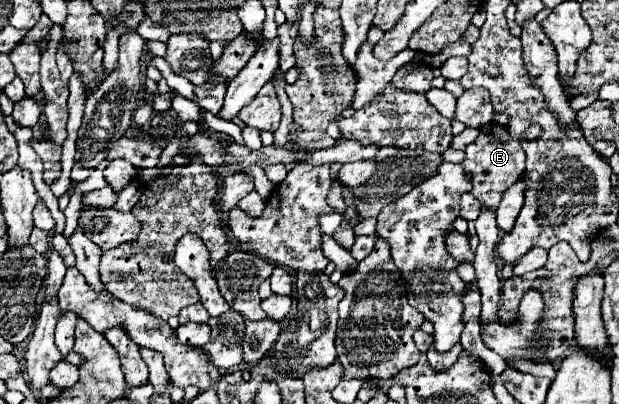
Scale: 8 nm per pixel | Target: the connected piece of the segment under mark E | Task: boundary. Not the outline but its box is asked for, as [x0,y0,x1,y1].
[463,121,525,211]

